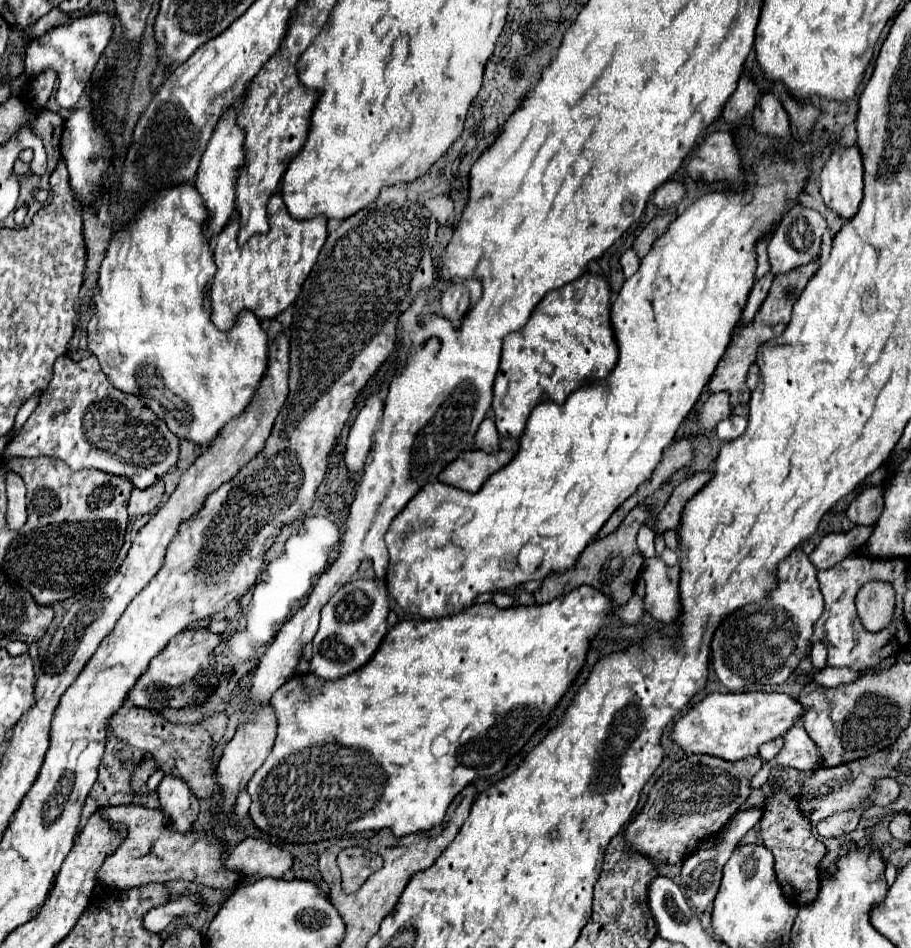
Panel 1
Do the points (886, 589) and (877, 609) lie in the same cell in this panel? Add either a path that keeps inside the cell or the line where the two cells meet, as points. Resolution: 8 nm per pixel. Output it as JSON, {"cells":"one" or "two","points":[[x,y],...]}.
{"cells":"one","points":[[882,599]]}

